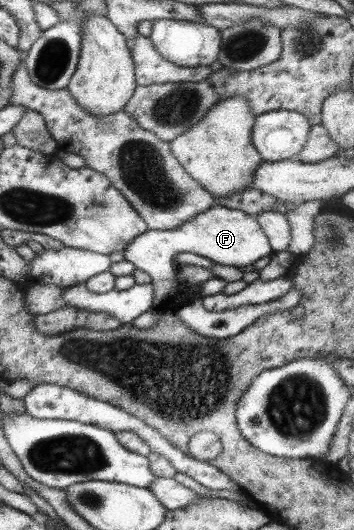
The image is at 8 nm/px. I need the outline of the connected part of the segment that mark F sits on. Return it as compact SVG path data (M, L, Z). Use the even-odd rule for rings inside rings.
M215 205L203 213L194 215L190 221L175 229L146 230L131 240L121 255L124 261L131 263L135 269L141 269L151 278L153 310L161 307L167 301L173 300L177 295L176 288L179 284L173 266L174 256L177 253L193 253L209 259L213 264L232 268L251 265L258 259L269 256L271 258L269 263L258 270L257 280L259 281L277 279L287 275L295 257L289 251L273 253L267 237L261 232L254 216Z

